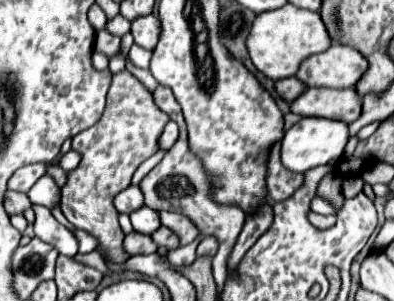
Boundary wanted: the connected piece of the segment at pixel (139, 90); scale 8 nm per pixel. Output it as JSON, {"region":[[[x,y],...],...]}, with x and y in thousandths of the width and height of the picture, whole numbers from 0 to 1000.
{"region":[[[315,229],[284,249],[269,362],[249,409],[183,455],[183,495],[208,528],[193,561],[173,568],[173,601],[157,621],[157,708],[193,761],[228,767],[249,794],[249,841],[269,874],[310,874],[310,860],[330,854],[310,834],[315,774],[299,748],[289,648],[320,628],[350,548],[401,502],[406,449],[426,402],[431,389],[396,355],[365,282]]]}

